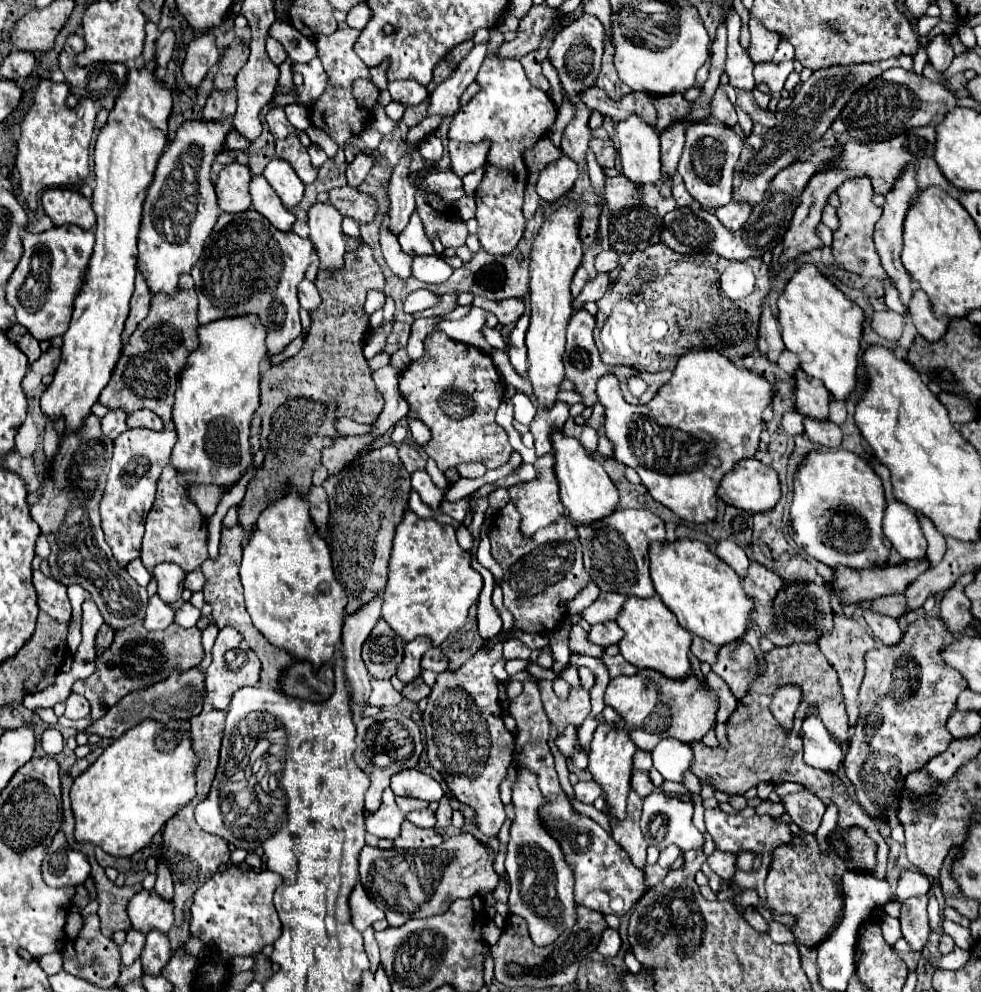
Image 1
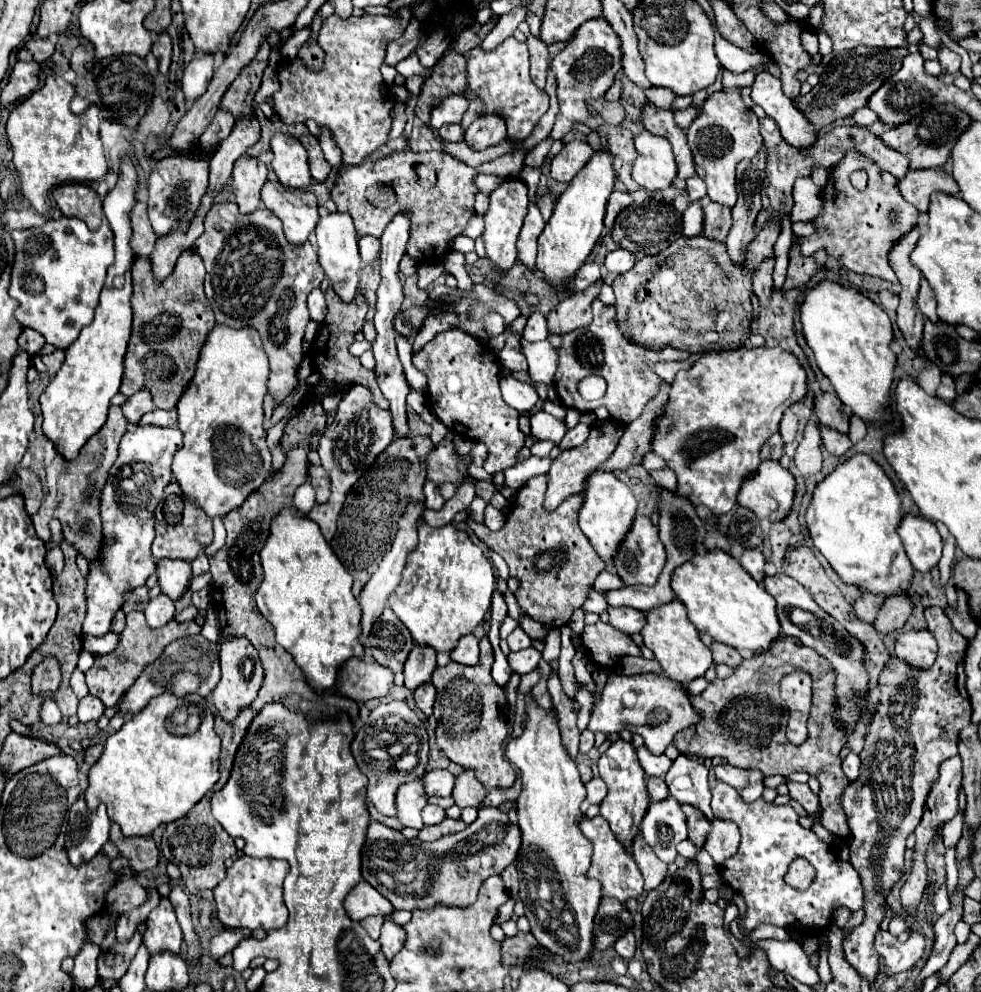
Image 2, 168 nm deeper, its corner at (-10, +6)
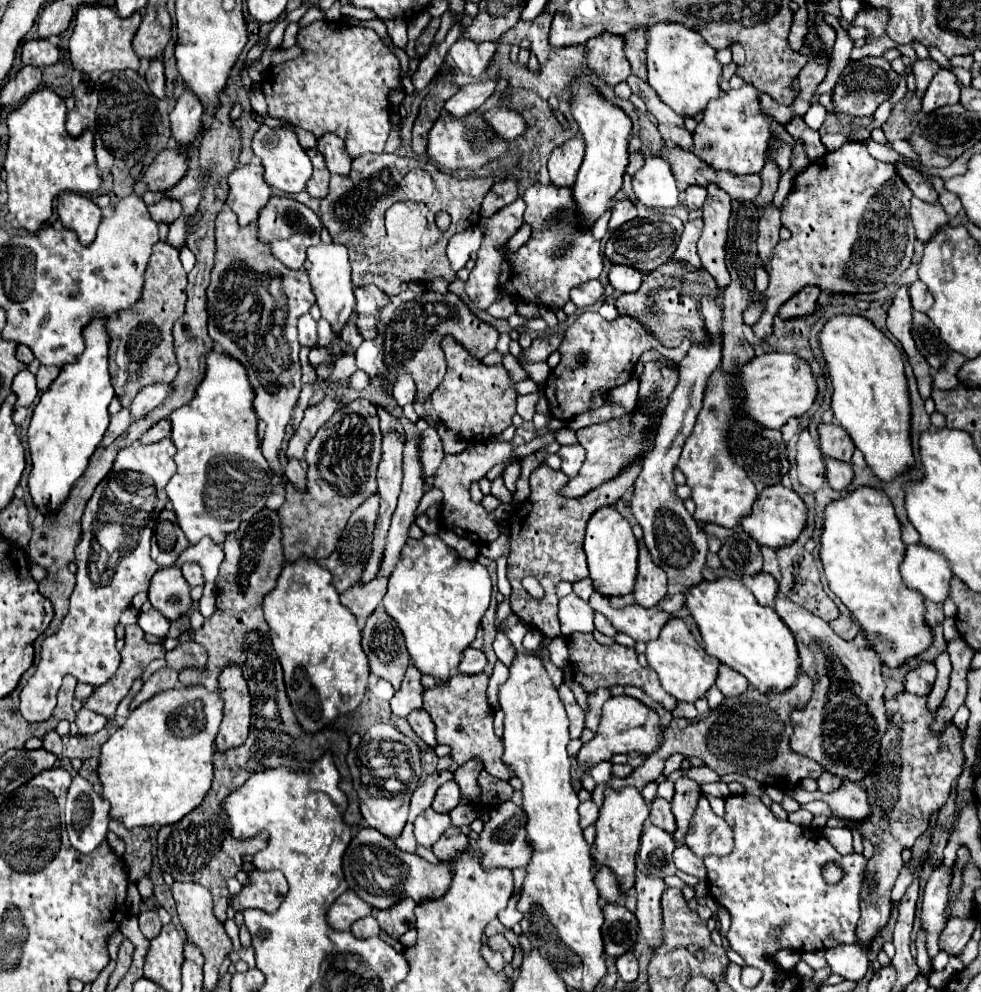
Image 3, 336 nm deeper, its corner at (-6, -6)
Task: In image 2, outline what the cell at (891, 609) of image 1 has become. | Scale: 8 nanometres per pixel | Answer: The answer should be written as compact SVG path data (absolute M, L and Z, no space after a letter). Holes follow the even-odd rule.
M862 592L862 596L854 602L854 610L858 620L872 622L876 618L876 612L880 610L880 604L884 602L884 596L872 596L870 592Z

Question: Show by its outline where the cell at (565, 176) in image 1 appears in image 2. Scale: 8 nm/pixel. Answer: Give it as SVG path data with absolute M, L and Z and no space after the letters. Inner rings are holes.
M570 140L554 156L550 176L558 182L570 182L580 172L580 168L584 168L584 164L590 160L592 154L594 154L594 150L586 142Z

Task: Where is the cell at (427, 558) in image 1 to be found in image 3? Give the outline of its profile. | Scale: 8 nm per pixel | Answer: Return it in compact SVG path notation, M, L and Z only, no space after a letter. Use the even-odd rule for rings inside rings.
M436 534L408 540L400 566L388 580L384 610L402 630L410 658L422 674L432 674L446 682L448 676L458 672L462 650L476 638L480 620L488 610L490 590L488 570L476 560L462 560Z

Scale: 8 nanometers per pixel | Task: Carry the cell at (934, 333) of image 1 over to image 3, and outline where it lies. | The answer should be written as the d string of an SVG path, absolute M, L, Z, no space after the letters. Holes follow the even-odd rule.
M916 280L912 286L910 286L910 298L912 298L912 308L916 312L928 312L930 306L932 306L932 294L928 292L926 284Z

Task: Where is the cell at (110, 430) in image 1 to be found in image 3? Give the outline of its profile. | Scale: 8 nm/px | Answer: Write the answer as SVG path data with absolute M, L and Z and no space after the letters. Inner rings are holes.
M152 384L148 388L142 388L130 406L132 420L144 418L150 410L154 410L164 400L164 396L168 396L168 392L170 392L170 384Z

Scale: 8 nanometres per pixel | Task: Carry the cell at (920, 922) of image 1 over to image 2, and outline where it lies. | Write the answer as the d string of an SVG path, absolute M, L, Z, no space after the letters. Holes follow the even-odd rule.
M879 930L874 942L878 954L884 960L884 974L896 976L900 972L910 970L924 954L924 936L912 930L908 942L900 942L888 931Z

